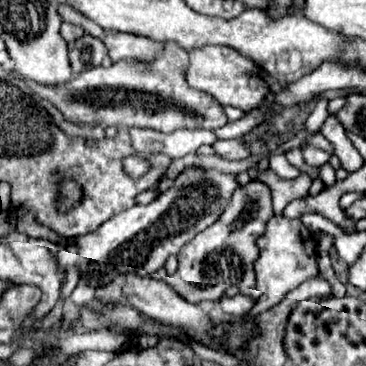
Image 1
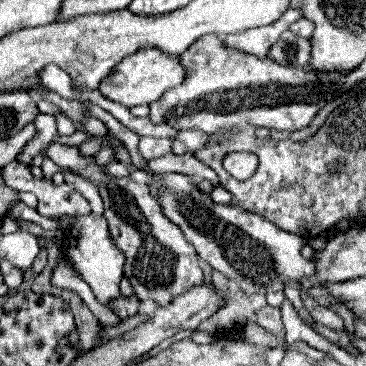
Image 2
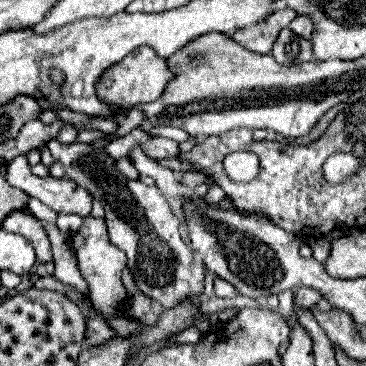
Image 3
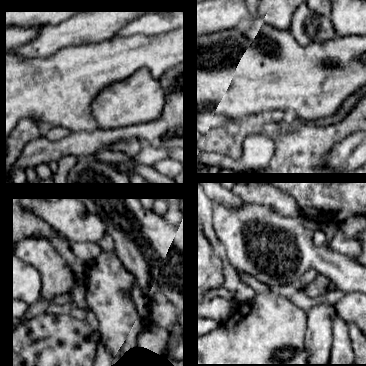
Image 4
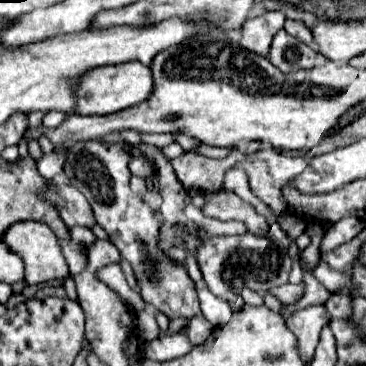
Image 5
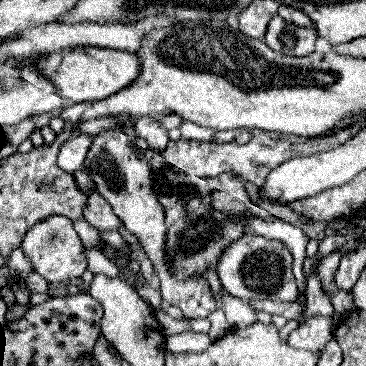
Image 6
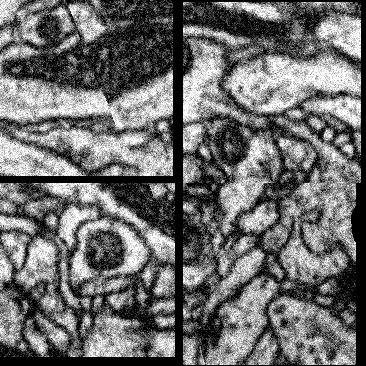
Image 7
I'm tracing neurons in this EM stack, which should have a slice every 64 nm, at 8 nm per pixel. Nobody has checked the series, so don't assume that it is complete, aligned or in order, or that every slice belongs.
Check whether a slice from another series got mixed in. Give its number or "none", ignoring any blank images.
none

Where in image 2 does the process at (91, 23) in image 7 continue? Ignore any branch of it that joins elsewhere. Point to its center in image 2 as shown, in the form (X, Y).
(258, 41)

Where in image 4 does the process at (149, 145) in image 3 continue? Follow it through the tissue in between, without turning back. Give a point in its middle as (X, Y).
(170, 168)

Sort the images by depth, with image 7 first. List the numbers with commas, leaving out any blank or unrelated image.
7, 6, 5, 4, 3, 2, 1

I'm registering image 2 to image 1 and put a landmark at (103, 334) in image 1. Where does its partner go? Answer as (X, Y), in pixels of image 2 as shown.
(253, 336)

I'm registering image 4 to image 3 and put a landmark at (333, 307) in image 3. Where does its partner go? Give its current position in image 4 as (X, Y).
(352, 294)

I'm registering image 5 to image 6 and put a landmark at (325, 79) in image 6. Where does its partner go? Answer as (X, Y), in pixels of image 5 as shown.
(331, 92)

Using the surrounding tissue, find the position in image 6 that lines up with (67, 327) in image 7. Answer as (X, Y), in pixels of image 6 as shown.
(298, 349)

